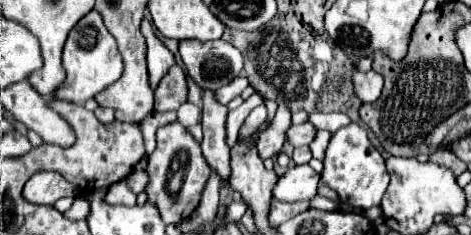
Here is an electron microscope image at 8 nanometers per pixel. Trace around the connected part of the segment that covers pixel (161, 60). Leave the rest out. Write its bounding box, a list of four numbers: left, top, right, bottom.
[141,18,175,88]

